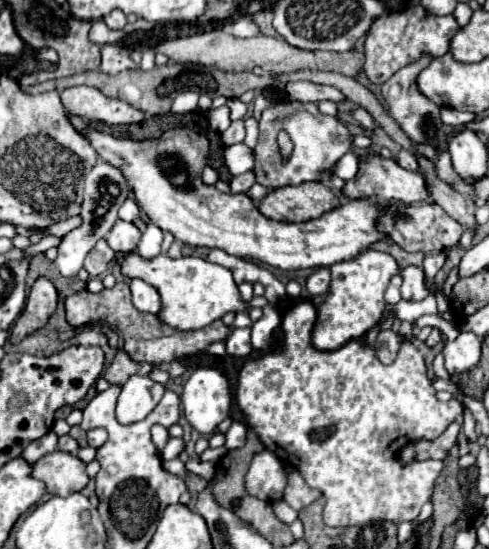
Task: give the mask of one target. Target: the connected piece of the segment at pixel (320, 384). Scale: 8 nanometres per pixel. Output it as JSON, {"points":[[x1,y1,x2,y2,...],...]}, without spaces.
{"points":[[298,303,284,315,280,351,248,359,240,369,236,387,238,407,266,449,298,469,310,487,322,491,326,497,324,523,328,527,366,525,374,519,390,519,394,523,414,521,422,505,431,498,436,477,444,465,431,459,402,465,396,455,408,441,436,439,462,413,462,405,458,401,442,403,436,399,424,359,412,343,402,343,395,363,390,365,382,365,374,351,358,339,336,351,318,351,310,343,314,321,316,309,312,303]]}

